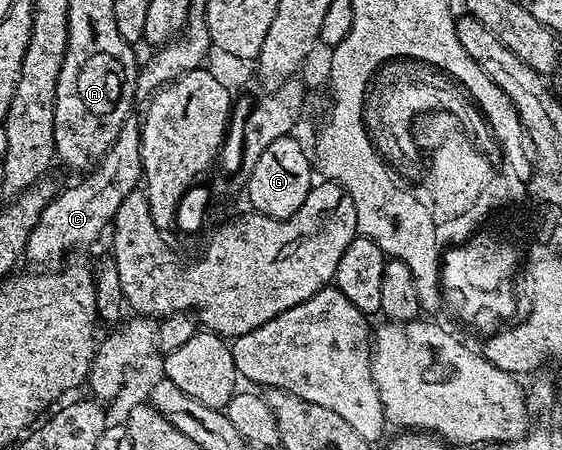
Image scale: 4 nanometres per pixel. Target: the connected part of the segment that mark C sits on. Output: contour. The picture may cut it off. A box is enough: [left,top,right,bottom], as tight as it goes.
[25,118,143,266]

